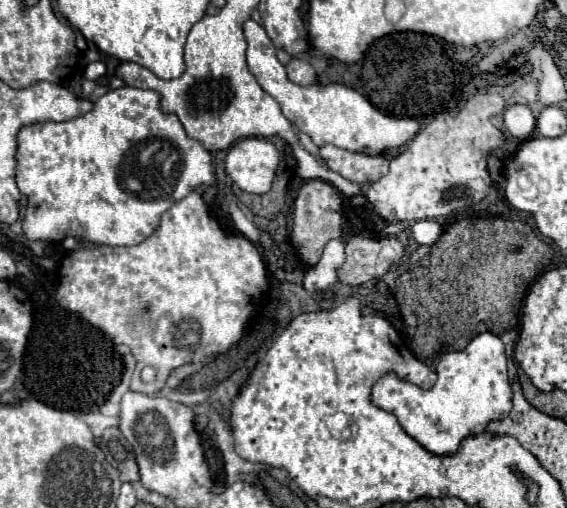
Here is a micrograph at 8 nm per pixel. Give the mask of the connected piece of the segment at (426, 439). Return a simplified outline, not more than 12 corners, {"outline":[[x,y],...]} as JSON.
{"outline":[[504,343],[442,355],[428,390],[388,373],[372,401],[434,455],[512,409]]}

